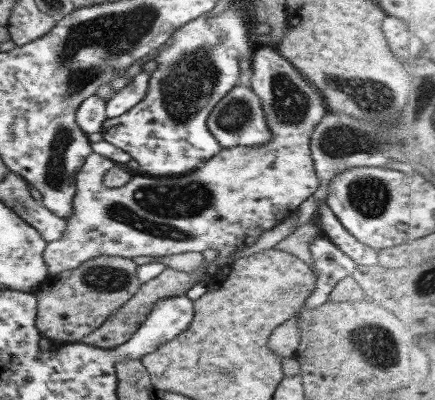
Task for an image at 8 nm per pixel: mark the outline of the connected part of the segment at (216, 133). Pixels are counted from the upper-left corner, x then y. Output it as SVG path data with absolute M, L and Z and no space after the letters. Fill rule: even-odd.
M237 85L220 99L208 115L206 124L221 148L255 147L265 145L272 138L272 133L266 124L262 101L255 92L244 85Z

